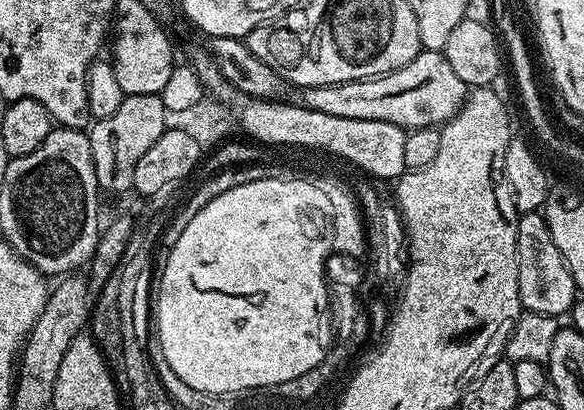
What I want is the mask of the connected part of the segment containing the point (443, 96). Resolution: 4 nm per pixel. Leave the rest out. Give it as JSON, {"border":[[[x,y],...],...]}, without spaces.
{"border":[[[440,52],[418,53],[412,62],[383,76],[369,80],[353,80],[343,84],[329,84],[301,89],[303,108],[320,110],[320,114],[336,114],[336,118],[360,118],[392,122],[407,130],[430,128],[447,124],[462,108],[468,95],[468,85],[448,66],[448,58]]]}

